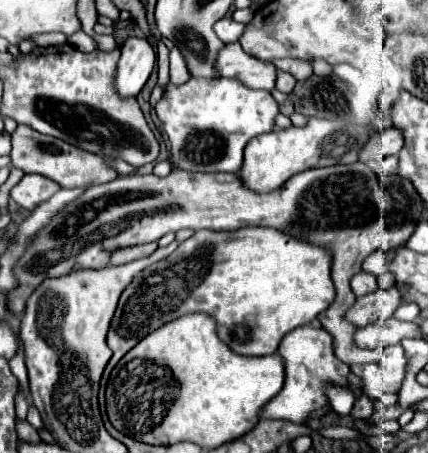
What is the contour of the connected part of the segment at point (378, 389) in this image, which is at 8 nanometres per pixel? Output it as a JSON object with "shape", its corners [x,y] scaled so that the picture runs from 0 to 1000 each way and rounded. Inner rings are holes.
{"shape":[[[916,762],[893,770],[893,788],[879,801],[818,806],[818,819],[850,841],[850,863],[883,881],[897,868],[930,868],[944,823],[949,823],[949,788],[935,762]]]}

